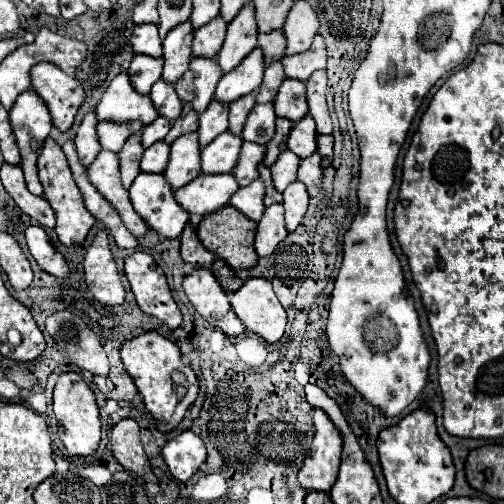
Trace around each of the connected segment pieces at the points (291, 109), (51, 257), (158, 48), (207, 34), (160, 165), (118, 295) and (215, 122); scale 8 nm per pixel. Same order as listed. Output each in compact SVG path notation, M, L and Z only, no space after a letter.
M287 78L281 88L279 94L275 98L275 112L277 116L289 118L291 122L299 122L301 118L307 116L309 108L307 108L307 88L305 82Z
M29 226L25 230L25 236L27 236L27 246L29 246L31 256L35 258L35 262L45 272L49 272L49 274L53 274L57 278L69 276L69 266L67 266L63 254L57 252L51 246L51 240L49 240L47 232L41 226Z
M139 24L133 30L131 36L131 46L137 54L147 54L147 56L163 56L163 44L157 32L155 24Z
M217 16L209 24L197 28L195 38L193 38L193 56L215 58L223 46L225 32L227 32L227 22L221 16Z
M157 142L153 146L149 146L143 154L141 160L141 170L143 172L163 172L167 162L169 162L169 144L167 142Z
M105 230L97 232L93 244L85 254L85 282L101 304L123 304L125 288L121 284L121 276L117 272Z
M213 100L209 104L209 108L199 116L199 144L201 148L207 146L213 138L217 138L219 134L223 134L229 128L227 122L227 114L229 114L229 104L221 104L217 100Z

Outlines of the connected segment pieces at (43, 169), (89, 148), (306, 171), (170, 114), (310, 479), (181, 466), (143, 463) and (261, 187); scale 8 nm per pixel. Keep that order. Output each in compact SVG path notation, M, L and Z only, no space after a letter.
M47 138L45 144L43 144L43 150L41 150L41 156L39 156L39 178L41 178L41 184L45 188L45 198L47 202L51 204L51 208L55 210L55 216L57 216L57 226L55 226L55 232L59 236L59 240L65 244L65 246L73 246L73 244L81 244L85 240L85 236L89 234L91 226L95 224L95 218L93 214L89 214L89 210L85 208L85 202L83 202L83 196L73 180L73 174L69 170L69 164L67 164L67 158L61 150L61 146L53 140L53 138Z
M89 112L85 118L83 118L83 122L81 122L81 126L79 126L79 132L77 132L77 136L75 136L75 148L77 148L77 154L79 154L79 160L85 164L85 166L89 166L95 158L97 158L97 154L101 152L101 144L99 144L99 138L97 138L97 116L95 116L95 112Z
M315 152L313 156L301 160L301 172L299 180L307 186L307 192L311 196L317 196L321 190L321 180L323 180L323 168L321 168L321 154Z
M165 80L155 82L155 86L153 86L149 96L151 96L151 100L153 100L153 104L155 104L155 108L159 110L161 116L167 116L169 120L177 120L177 116L183 110L183 102L177 96L173 84L169 84Z
M315 410L313 420L315 438L297 478L307 492L311 490L329 492L339 474L343 438L341 432L337 432L337 426L323 410Z
M185 430L177 438L165 444L163 458L169 466L169 472L177 480L187 482L199 470L199 466L207 460L207 450L203 440L195 432Z
M127 418L115 424L111 432L111 450L115 460L131 474L145 480L157 480L151 476L151 466L143 452L141 438L139 438L139 424L135 420Z
M255 180L253 184L239 188L239 192L233 194L229 204L233 208L237 208L239 212L243 212L253 222L259 222L263 218L263 212L265 212L263 198L265 198L265 184L261 180Z

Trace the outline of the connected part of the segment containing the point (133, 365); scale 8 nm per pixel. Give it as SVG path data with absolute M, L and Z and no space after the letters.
M151 330L133 340L127 340L121 348L121 360L129 376L133 378L139 394L143 396L147 410L153 414L159 426L165 426L159 430L169 432L177 428L185 412L197 400L197 394L199 394L199 380L195 372L183 364L179 348L159 332Z

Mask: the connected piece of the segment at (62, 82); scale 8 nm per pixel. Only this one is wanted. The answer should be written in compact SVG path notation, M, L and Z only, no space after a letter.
M41 62L31 70L31 86L45 100L53 124L67 132L85 100L83 86L51 62Z

